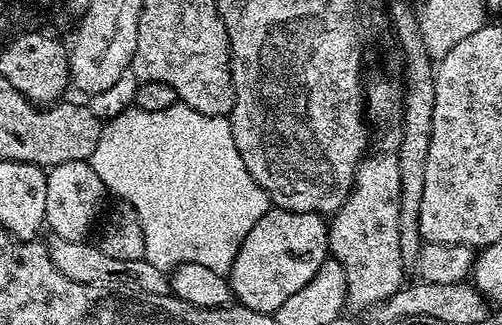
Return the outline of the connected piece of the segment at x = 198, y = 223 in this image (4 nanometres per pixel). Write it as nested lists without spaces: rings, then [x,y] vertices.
[[[128,69],[107,92],[90,96],[91,112],[99,120],[106,121],[101,141],[89,160],[91,167],[97,177],[101,177],[104,188],[116,195],[116,200],[137,209],[141,229],[145,229],[143,258],[157,265],[157,269],[167,273],[180,263],[196,263],[219,274],[228,274],[249,230],[270,210],[270,199],[256,185],[246,168],[233,139],[231,122],[226,116],[197,113],[197,109],[186,107],[181,102],[157,112],[145,112],[132,105],[136,86],[136,77]]]

